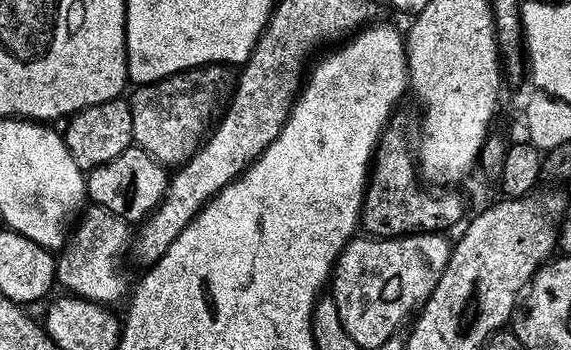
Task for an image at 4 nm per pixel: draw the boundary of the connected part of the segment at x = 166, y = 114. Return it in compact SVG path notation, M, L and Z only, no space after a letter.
M202 66L184 74L167 76L163 82L134 87L133 98L128 101L134 126L133 144L151 154L160 164L184 164L202 143L206 131L205 115L217 100L213 92L220 90L225 72L221 66Z

